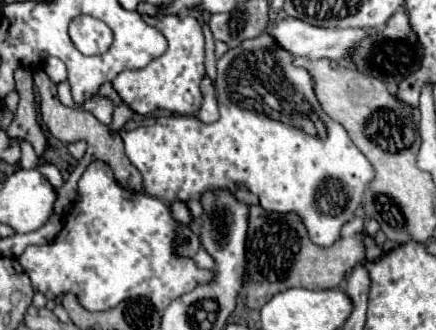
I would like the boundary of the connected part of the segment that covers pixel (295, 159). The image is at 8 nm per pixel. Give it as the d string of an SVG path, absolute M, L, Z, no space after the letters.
M267 27L259 37L243 41L243 45L229 49L217 61L219 121L204 124L197 117L171 115L159 117L151 127L139 127L129 133L121 131L129 161L143 175L145 193L175 203L197 199L207 189L227 187L235 191L235 185L243 183L259 197L265 211L297 213L315 245L333 245L339 239L341 227L361 205L363 191L373 181L375 171L369 159L349 139L343 125L321 109L311 73L303 67L295 67L293 59L291 53L277 45Z

